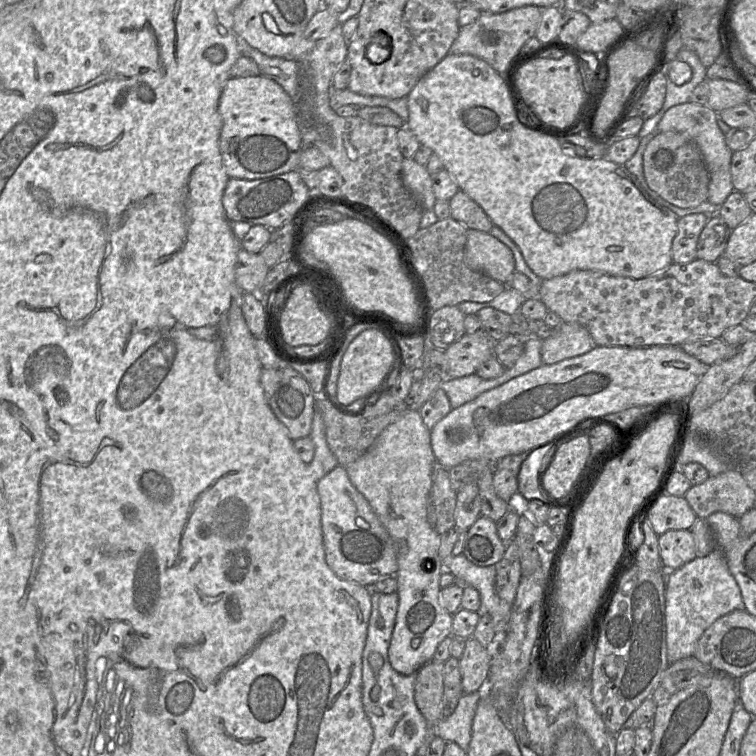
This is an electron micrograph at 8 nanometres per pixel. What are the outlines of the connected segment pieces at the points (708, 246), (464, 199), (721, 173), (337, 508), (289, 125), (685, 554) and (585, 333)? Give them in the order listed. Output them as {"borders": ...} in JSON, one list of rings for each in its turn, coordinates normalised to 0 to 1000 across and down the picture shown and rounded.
{"borders":[[[[948,282],[939,284],[922,323],[922,343],[947,348],[959,333],[967,304]]],[[[607,251],[594,269],[595,287],[619,303],[647,308],[653,299],[635,271],[612,253]]],[[[903,136],[885,143],[869,165],[870,177],[876,175],[909,176],[923,193],[939,233],[937,263],[947,274],[955,272],[971,253],[967,233],[970,201],[959,188],[959,177],[948,164],[948,149],[937,139]]],[[[447,615],[419,636],[425,668],[425,696],[430,738],[437,753],[452,767],[489,778],[524,761],[526,754],[520,714],[485,660],[467,643],[458,619]]],[[[347,101],[304,102],[292,122],[288,147],[294,155],[290,197],[303,237],[340,238],[394,224],[399,184],[386,130],[364,107]]],[[[913,700],[885,701],[870,712],[878,753],[894,754],[921,738],[919,716]]],[[[743,426],[729,434],[734,435],[733,440],[717,451],[720,483],[771,470],[790,458],[779,438],[766,429]]]]}

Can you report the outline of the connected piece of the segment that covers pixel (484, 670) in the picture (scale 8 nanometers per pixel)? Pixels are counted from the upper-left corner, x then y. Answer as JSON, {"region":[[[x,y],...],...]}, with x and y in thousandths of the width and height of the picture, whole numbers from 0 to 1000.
{"region":[[[626,841],[616,845],[615,857],[607,872],[614,918],[639,913],[644,905],[651,868],[644,857]]]}

